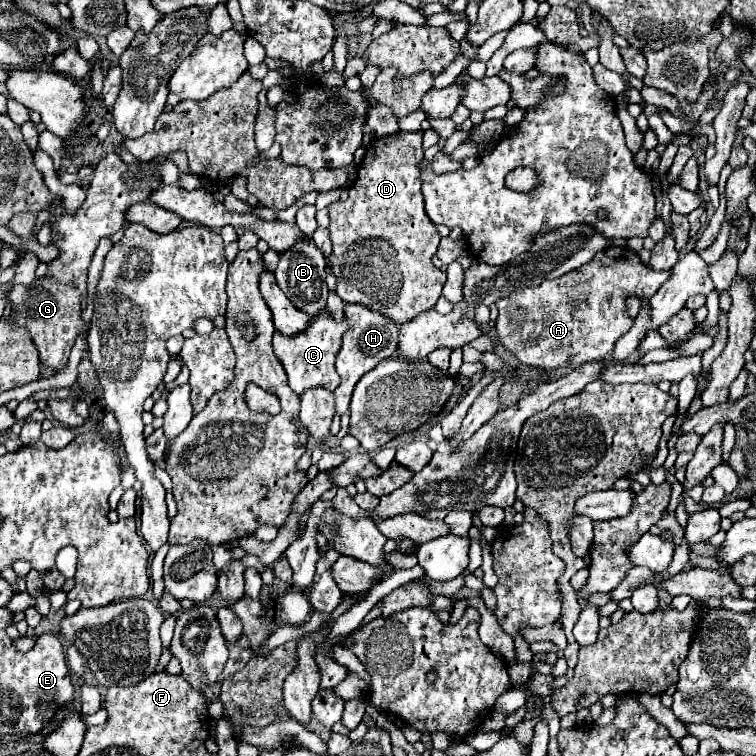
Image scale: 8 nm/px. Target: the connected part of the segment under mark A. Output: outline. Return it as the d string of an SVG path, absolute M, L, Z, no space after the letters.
M604 248L576 272L556 280L544 280L540 286L524 288L508 300L500 300L498 320L494 324L496 340L522 364L536 368L578 368L608 356L616 338L626 334L632 320L626 314L624 298L632 294L652 296L668 272L656 272L640 262L630 248Z

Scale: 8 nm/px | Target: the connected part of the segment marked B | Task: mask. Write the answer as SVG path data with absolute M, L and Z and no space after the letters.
M302 238L300 242L296 242L296 246L292 246L290 250L280 254L280 262L276 266L276 282L282 288L282 292L288 296L288 300L302 312L306 314L316 314L326 306L326 296L328 296L328 288L326 288L326 272L324 272L326 260L322 256L322 252L316 248L316 244L308 238Z

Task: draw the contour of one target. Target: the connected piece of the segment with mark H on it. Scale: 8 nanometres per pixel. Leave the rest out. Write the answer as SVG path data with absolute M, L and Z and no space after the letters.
M346 304L346 316L352 324L352 330L348 334L344 334L342 338L342 348L336 356L336 372L340 374L340 386L334 390L334 400L336 400L336 412L344 414L348 412L348 404L350 404L350 396L352 390L356 386L356 382L370 372L380 360L390 358L396 350L396 338L398 338L398 324L388 322L386 318L380 318L380 314L372 314L372 310L368 310L366 306L360 304Z

